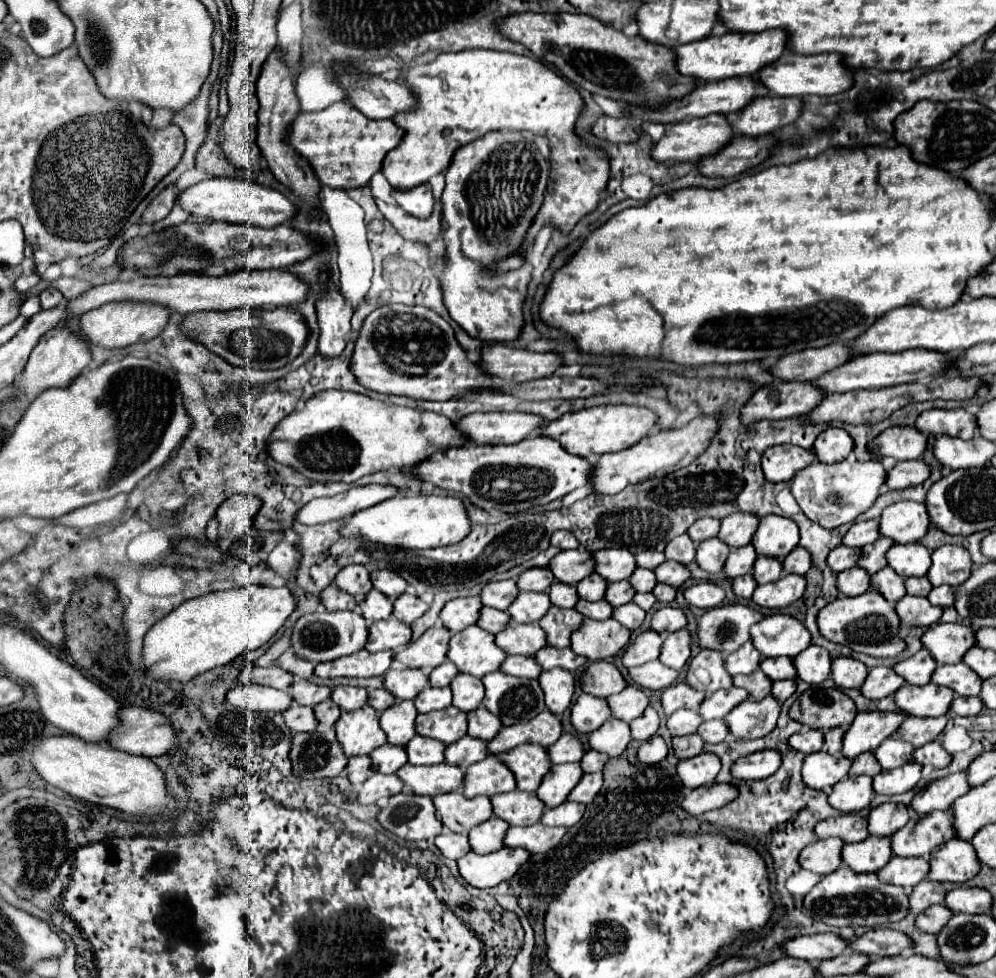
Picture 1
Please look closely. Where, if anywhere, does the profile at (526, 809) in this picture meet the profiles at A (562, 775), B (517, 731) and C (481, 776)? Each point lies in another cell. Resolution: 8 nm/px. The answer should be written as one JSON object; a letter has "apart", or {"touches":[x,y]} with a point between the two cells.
{"A":{"touches":[540,799]},"B":"apart","C":{"touches":[503,792]}}

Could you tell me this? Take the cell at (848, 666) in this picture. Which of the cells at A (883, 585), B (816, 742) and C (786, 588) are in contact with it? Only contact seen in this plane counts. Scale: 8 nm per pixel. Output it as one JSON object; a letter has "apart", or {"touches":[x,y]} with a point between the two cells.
{"A":"apart","B":"apart","C":"apart"}

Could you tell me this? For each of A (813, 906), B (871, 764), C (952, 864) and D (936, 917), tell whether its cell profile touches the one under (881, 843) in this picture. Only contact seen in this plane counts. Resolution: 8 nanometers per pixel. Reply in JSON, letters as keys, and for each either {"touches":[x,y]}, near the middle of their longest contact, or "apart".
{"A":{"touches":[857,871]},"B":"apart","C":"apart","D":"apart"}

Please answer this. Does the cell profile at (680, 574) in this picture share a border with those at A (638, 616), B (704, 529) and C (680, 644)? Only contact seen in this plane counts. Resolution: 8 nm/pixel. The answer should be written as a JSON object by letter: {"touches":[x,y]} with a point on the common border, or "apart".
{"A":"apart","B":"apart","C":"apart"}

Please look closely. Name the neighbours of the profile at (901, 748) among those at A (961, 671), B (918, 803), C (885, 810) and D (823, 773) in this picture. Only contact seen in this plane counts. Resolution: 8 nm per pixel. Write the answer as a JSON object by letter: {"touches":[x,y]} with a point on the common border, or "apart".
{"A":"apart","B":"apart","C":"apart","D":"apart"}

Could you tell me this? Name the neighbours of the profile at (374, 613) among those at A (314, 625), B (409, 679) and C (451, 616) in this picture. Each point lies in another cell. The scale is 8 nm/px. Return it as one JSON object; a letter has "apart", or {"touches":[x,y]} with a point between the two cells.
{"A":{"touches":[362,616]},"B":"apart","C":"apart"}

